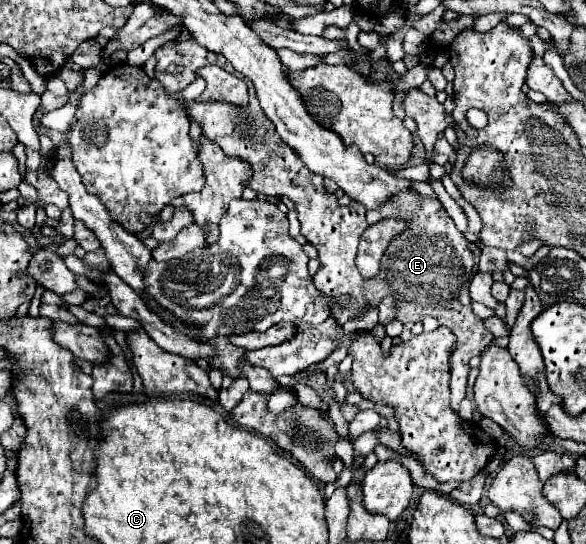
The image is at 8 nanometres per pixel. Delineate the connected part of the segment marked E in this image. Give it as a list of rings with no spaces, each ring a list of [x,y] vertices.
[[[181,41],[181,42],[167,42],[158,47],[154,51],[154,57],[156,57],[156,67],[154,67],[154,75],[156,79],[162,83],[162,87],[166,87],[168,93],[180,97],[182,91],[194,81],[194,75],[198,69],[202,69],[204,65],[218,65],[222,67],[224,71],[240,77],[246,81],[248,85],[248,93],[250,93],[250,105],[246,105],[246,109],[234,109],[234,105],[226,105],[226,103],[220,103],[220,101],[184,101],[184,109],[190,117],[192,123],[198,123],[204,137],[210,137],[210,141],[214,141],[226,155],[230,157],[238,157],[246,163],[250,163],[252,167],[252,179],[250,179],[250,189],[254,189],[256,193],[262,193],[262,195],[282,195],[282,197],[288,197],[296,203],[296,209],[300,213],[300,223],[302,223],[302,235],[306,237],[308,243],[312,243],[316,249],[318,249],[318,259],[320,259],[320,269],[316,271],[314,275],[314,285],[326,293],[326,295],[346,295],[350,293],[352,295],[352,303],[348,307],[332,307],[332,315],[344,323],[348,321],[350,317],[356,317],[362,313],[364,305],[378,305],[384,295],[394,295],[398,305],[396,305],[396,319],[402,321],[402,323],[416,323],[422,321],[424,317],[434,317],[438,319],[440,325],[448,327],[456,337],[458,337],[458,343],[454,347],[454,353],[450,357],[450,367],[452,367],[452,379],[450,379],[450,391],[452,391],[452,409],[458,411],[460,409],[460,401],[466,397],[466,379],[468,379],[468,361],[470,357],[474,355],[480,355],[482,349],[494,339],[494,335],[484,327],[482,319],[474,315],[472,311],[472,305],[470,305],[470,295],[468,295],[468,285],[470,285],[470,279],[476,275],[476,265],[478,259],[480,259],[480,249],[474,247],[474,243],[466,241],[464,235],[456,229],[452,217],[446,213],[446,209],[442,207],[442,203],[434,197],[424,197],[420,195],[418,191],[410,189],[410,193],[398,193],[398,199],[394,201],[398,207],[408,207],[408,215],[412,217],[412,227],[408,231],[402,233],[402,237],[398,237],[392,245],[392,249],[396,249],[396,259],[390,259],[388,255],[388,265],[386,265],[386,271],[382,271],[378,277],[374,279],[362,279],[362,275],[358,273],[356,265],[354,265],[354,247],[358,247],[358,239],[362,235],[362,231],[366,227],[370,227],[370,223],[376,223],[384,217],[392,217],[396,215],[390,205],[392,201],[386,201],[386,205],[380,205],[378,209],[362,209],[362,205],[354,203],[350,207],[340,207],[338,205],[338,199],[334,193],[328,193],[322,185],[322,177],[310,173],[310,169],[306,169],[306,165],[302,165],[302,159],[294,153],[294,149],[290,149],[290,145],[286,145],[274,125],[270,125],[270,119],[262,113],[262,107],[258,105],[258,99],[256,99],[256,93],[254,93],[254,87],[250,85],[250,81],[246,77],[242,77],[242,73],[234,71],[234,67],[224,59],[224,57],[218,57],[216,53],[210,53],[208,49],[202,49],[202,45],[198,45],[196,41]]]

